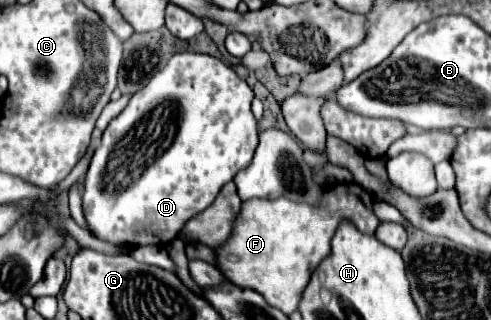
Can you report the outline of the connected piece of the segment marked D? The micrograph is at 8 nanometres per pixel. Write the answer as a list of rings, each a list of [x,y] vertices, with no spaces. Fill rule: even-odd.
[[[196,52],[174,54],[168,60],[168,64],[160,72],[156,72],[142,90],[138,90],[132,96],[128,106],[108,124],[108,128],[102,134],[102,142],[92,156],[92,162],[90,162],[86,180],[84,180],[84,196],[82,196],[82,210],[84,210],[84,218],[86,218],[90,234],[100,240],[106,240],[112,244],[124,244],[124,246],[146,246],[146,244],[166,246],[170,240],[174,240],[178,236],[178,232],[184,228],[184,224],[190,218],[194,218],[196,214],[200,214],[202,210],[206,210],[218,196],[220,188],[252,162],[254,150],[258,146],[256,118],[252,116],[252,110],[250,110],[252,98],[254,98],[254,92],[250,90],[250,86],[230,66],[226,66],[218,58],[206,56],[206,54],[196,54]]]

